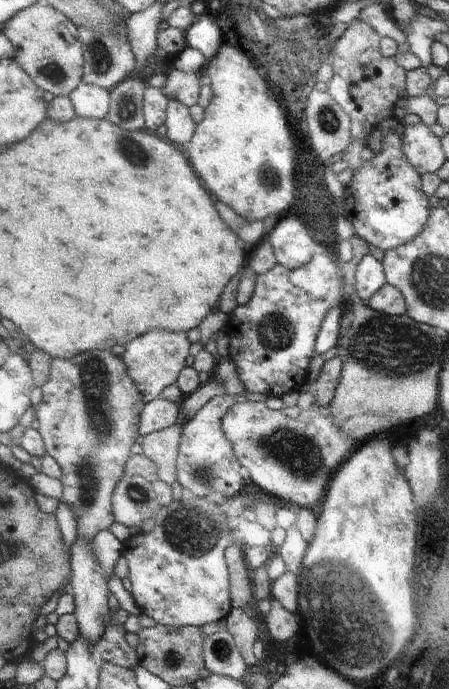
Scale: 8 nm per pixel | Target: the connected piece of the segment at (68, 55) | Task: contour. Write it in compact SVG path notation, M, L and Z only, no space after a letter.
M45 2L24 9L6 23L3 30L15 48L14 60L38 88L53 97L69 97L81 84L86 64L78 26L63 12Z

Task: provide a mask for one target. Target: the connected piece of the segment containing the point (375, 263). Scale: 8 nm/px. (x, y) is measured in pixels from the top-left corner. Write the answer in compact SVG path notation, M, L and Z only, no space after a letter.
M366 255L356 267L353 279L353 288L356 294L367 302L380 292L388 283L383 262L379 262L375 256Z

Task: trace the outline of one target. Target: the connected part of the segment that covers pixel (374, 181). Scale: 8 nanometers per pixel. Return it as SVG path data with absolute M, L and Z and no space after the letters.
M392 133L386 135L384 148L375 159L366 163L358 172L354 173L351 184L345 186L346 213L344 216L353 224L356 234L369 245L373 245L385 253L396 250L414 240L427 226L432 212L429 196L423 191L422 176L407 161L402 150L402 138Z

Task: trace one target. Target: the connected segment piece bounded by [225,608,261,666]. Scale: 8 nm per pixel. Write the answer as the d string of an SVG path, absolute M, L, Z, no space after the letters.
M233 608L225 622L227 623L227 631L233 634L236 646L247 665L259 666L261 662L253 654L253 646L260 638L254 618L245 613L243 609Z

